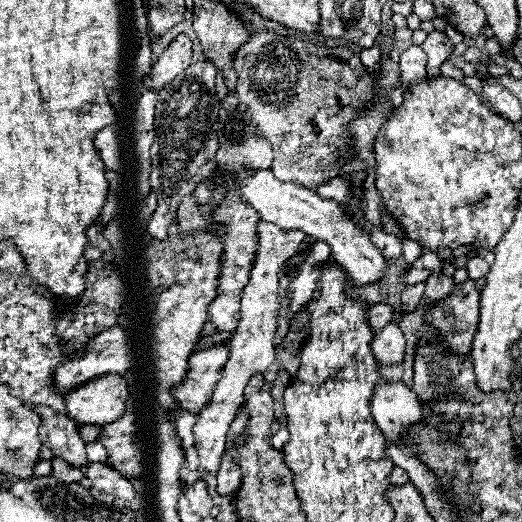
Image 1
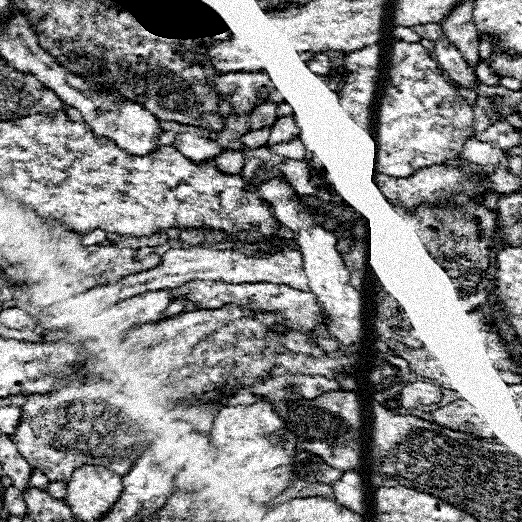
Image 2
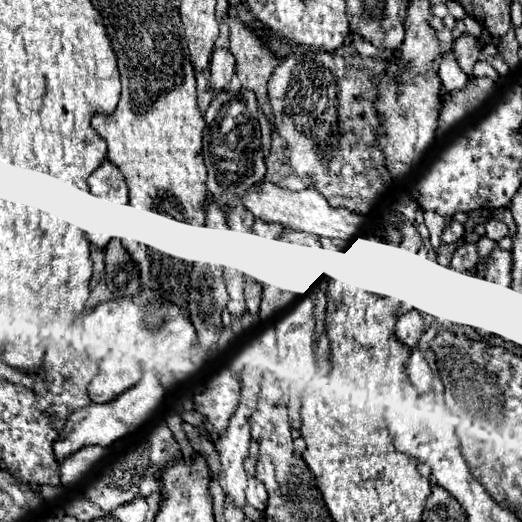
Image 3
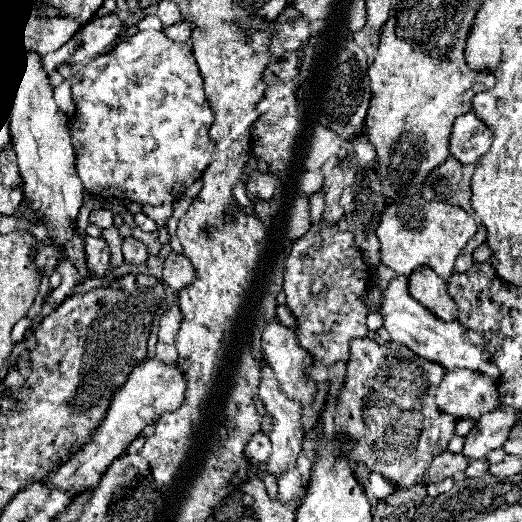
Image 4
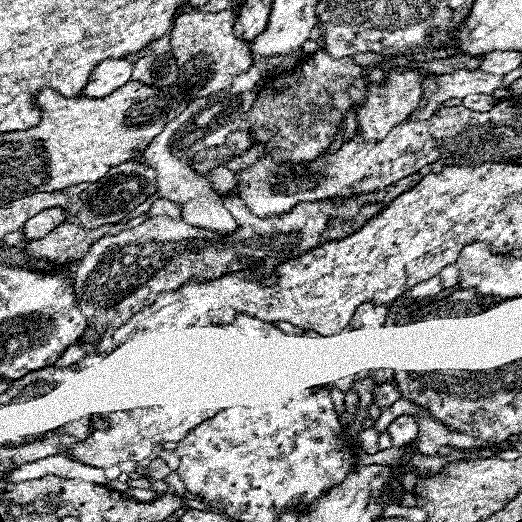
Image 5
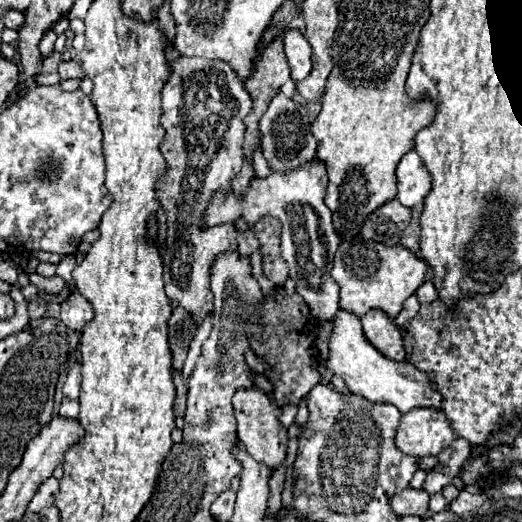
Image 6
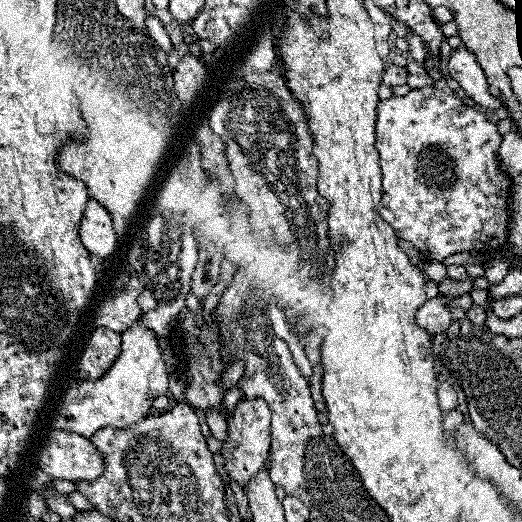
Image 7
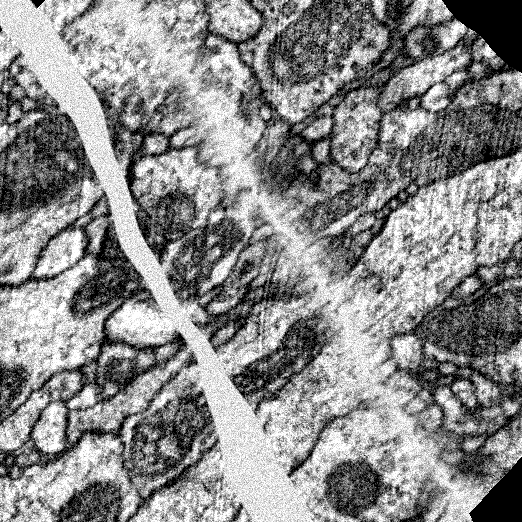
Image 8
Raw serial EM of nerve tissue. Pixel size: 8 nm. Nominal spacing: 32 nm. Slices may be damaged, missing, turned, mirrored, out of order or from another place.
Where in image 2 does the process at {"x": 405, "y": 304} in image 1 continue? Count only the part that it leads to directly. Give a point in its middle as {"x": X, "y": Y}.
{"x": 255, "y": 140}

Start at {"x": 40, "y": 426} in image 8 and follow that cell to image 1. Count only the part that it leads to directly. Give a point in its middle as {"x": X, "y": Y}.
{"x": 176, "y": 59}

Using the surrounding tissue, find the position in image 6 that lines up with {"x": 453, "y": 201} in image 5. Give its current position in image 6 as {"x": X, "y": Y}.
{"x": 134, "y": 438}

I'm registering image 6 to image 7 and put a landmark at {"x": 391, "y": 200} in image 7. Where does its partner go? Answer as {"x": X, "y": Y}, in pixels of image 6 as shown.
{"x": 97, "y": 191}

